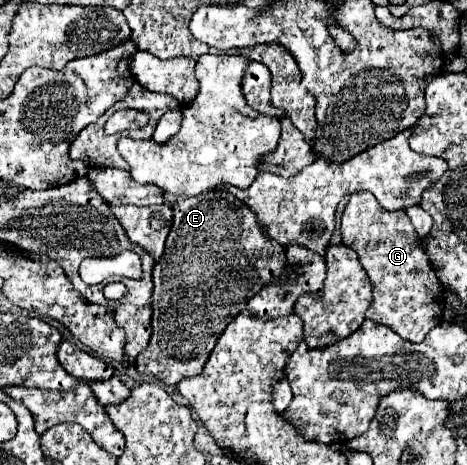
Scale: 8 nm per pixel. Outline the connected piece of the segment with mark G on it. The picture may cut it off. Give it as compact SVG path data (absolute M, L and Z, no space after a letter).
M368 192L350 196L342 222L342 242L356 250L372 286L374 302L366 312L368 320L392 328L408 342L422 342L424 336L442 322L444 288L438 282L416 234L404 212L388 212Z

